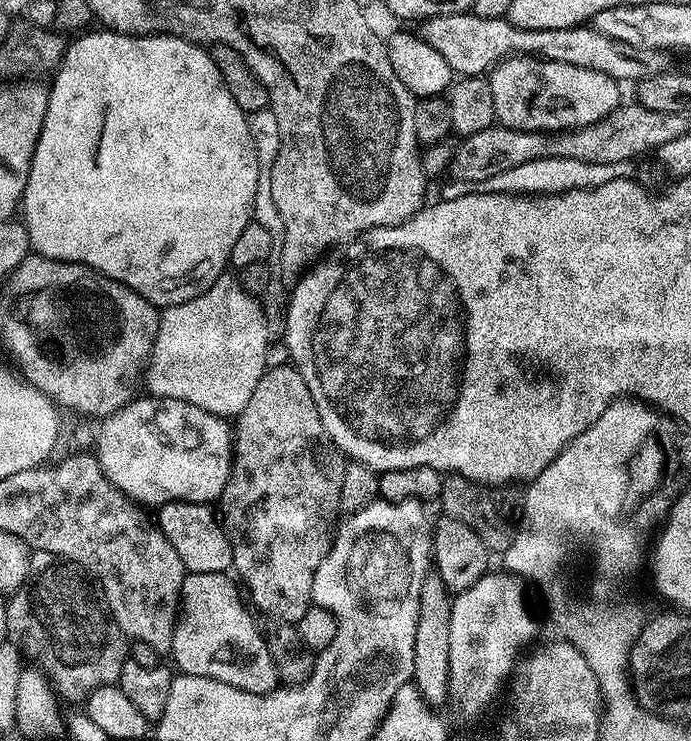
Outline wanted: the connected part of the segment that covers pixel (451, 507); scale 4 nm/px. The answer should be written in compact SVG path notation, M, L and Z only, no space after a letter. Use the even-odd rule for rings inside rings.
M448 474L444 476L438 504L444 507L443 515L458 518L458 522L466 522L466 526L470 526L470 530L482 538L489 553L503 554L514 542L520 516L524 512L524 497L521 489L516 488L519 487L479 484L477 480L465 476Z

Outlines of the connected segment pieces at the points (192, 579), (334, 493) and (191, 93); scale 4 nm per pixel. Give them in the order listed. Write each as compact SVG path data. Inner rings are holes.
M188 572L185 575L170 653L171 663L183 675L214 678L218 682L226 682L226 686L264 698L277 687L276 663L270 658L261 629L256 629L248 613L249 605L241 589L236 589L228 578L222 572Z
M283 362L277 368L269 367L262 374L261 381L254 389L254 394L250 397L250 402L246 403L246 408L240 412L234 420L234 465L232 467L232 477L228 480L228 486L220 497L219 507L224 507L222 511L222 523L224 533L228 535L228 541L232 547L232 568L234 572L244 579L243 587L248 587L247 595L252 595L251 603L261 608L268 616L273 616L273 621L285 624L296 624L302 614L306 614L308 608L313 607L312 591L314 590L314 574L318 566L322 566L322 558L328 556L332 549L332 538L334 529L338 524L338 513L340 512L340 499L342 498L342 478L346 475L346 457L336 443L327 434L322 434L322 418L318 414L318 406L314 406L314 398L310 398L310 386L298 374L298 370L293 368L291 363Z
M99 30L100 32L85 31L83 34L77 35L76 40L64 52L64 57L59 57L58 67L51 77L52 88L47 89L48 105L46 106L46 114L42 122L42 130L40 137L36 143L36 149L32 155L32 169L28 175L26 182L26 190L22 201L22 223L28 229L28 243L41 256L49 256L52 260L65 260L66 262L74 262L75 264L85 264L91 268L96 268L102 274L106 274L110 278L114 278L118 282L122 282L128 288L132 288L138 294L142 294L142 298L146 298L150 303L156 305L157 309L163 310L172 307L178 303L186 303L187 300L198 298L202 295L211 284L226 272L230 264L230 250L234 246L234 242L242 234L244 227L253 219L252 207L256 201L256 191L258 190L258 182L260 181L261 167L258 162L258 150L254 150L254 138L250 138L250 126L246 118L246 114L238 106L238 102L234 102L234 94L230 94L230 90L226 86L226 82L222 78L222 74L218 74L218 66L214 66L211 55L201 45L192 43L191 40L185 40L182 36L128 36L124 32L114 32L111 30Z

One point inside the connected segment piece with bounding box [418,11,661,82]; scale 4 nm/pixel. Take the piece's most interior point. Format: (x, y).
(474, 46)

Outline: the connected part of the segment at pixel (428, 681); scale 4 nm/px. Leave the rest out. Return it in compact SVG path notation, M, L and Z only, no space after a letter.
M430 574L419 595L418 627L414 636L414 674L412 682L425 703L432 708L449 701L451 597L440 576Z

